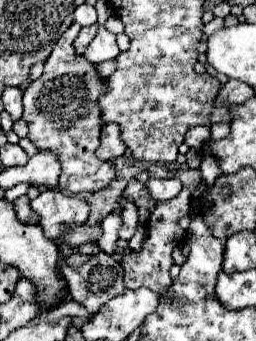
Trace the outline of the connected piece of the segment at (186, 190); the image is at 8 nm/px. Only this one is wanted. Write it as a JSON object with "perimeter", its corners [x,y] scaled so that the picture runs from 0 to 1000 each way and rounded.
{"perimeter":[[[734,493],[734,499],[711,504],[703,528],[711,528],[711,557],[703,557],[703,569],[695,569],[688,581],[648,587],[648,592],[609,592],[609,604],[602,604],[602,616],[594,616],[594,628],[586,628],[586,639],[578,639],[578,692],[570,692],[570,704],[563,704],[563,716],[555,716],[555,733],[484,751],[477,786],[484,786],[492,845],[516,845],[516,850],[523,850],[523,845],[570,839],[570,845],[586,845],[586,850],[602,850],[609,862],[633,868],[633,862],[648,862],[648,850],[672,839],[672,815],[664,815],[664,804],[656,804],[664,780],[680,774],[680,762],[672,762],[672,733],[719,704],[719,686],[727,686],[727,680],[695,663],[695,645],[703,645],[711,633],[727,633],[734,616],[742,616],[742,581],[750,581],[750,569],[758,569],[758,557],[773,551],[773,540],[789,534],[781,499]]]}

